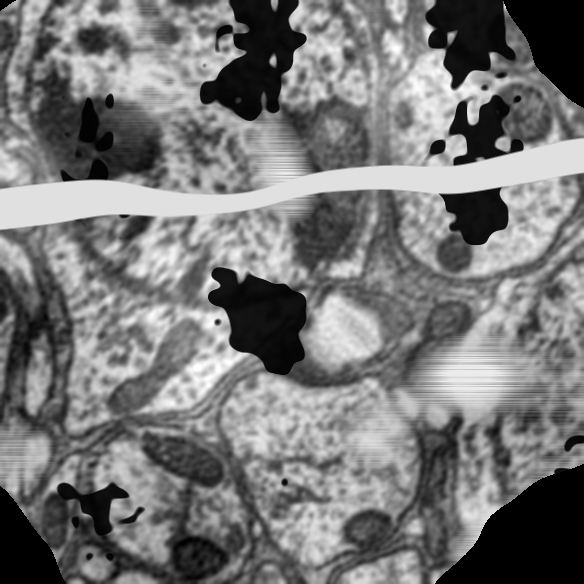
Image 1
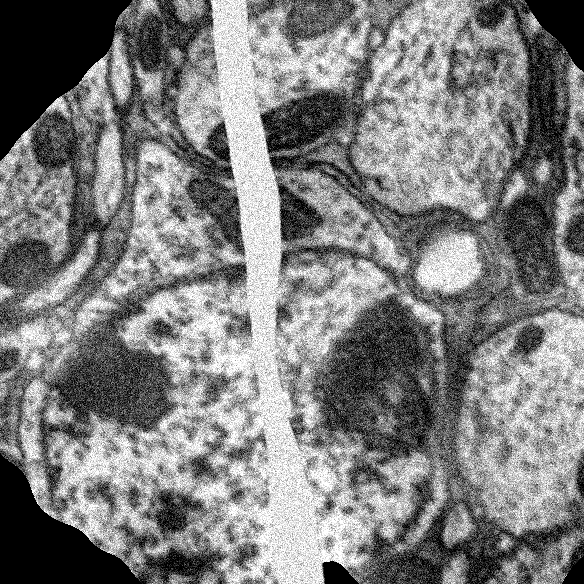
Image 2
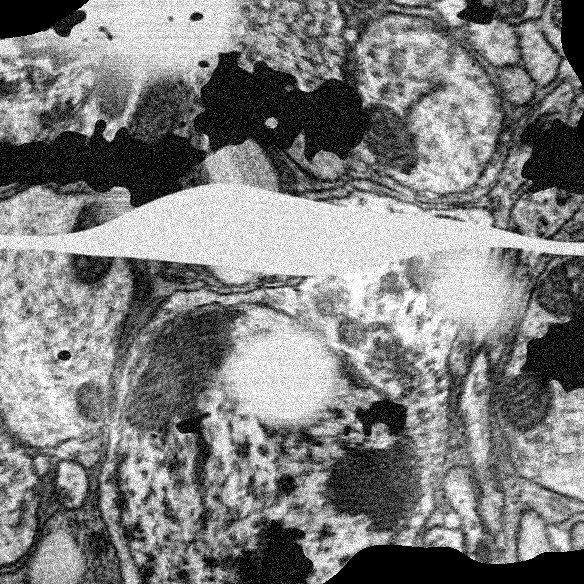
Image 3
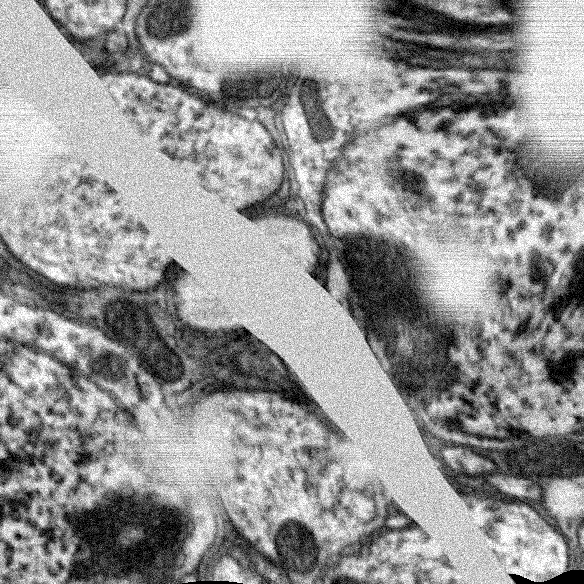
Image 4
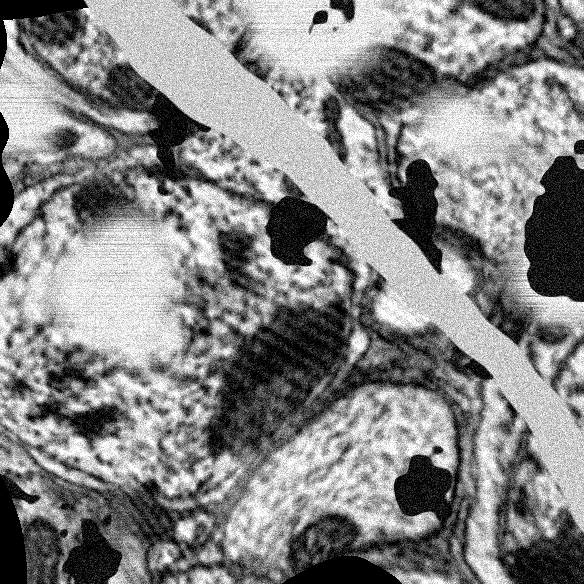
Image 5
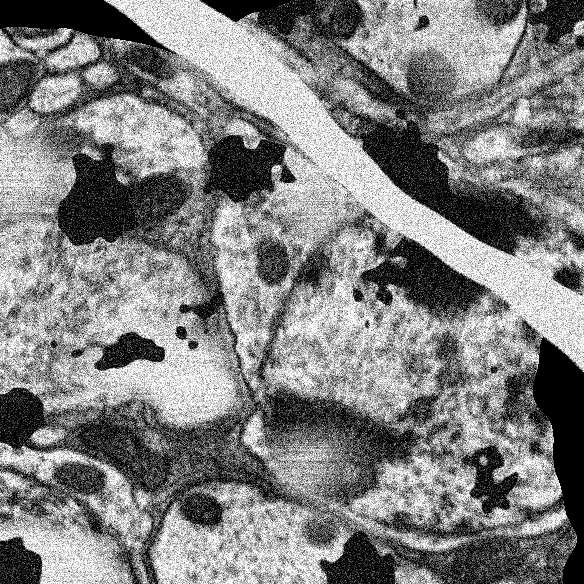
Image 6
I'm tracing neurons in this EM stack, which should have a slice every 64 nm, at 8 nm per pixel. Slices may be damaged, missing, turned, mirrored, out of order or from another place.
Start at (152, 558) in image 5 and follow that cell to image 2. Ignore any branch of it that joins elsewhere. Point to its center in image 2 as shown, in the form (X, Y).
(455, 574)

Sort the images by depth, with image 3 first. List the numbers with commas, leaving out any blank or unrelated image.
3, 6, 1, 2, 4, 5

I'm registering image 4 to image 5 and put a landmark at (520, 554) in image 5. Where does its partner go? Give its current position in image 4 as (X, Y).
(172, 509)

